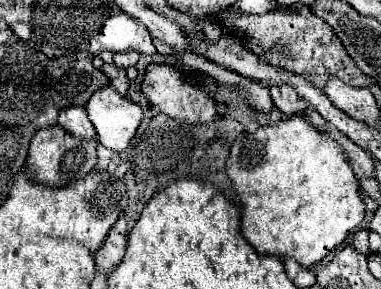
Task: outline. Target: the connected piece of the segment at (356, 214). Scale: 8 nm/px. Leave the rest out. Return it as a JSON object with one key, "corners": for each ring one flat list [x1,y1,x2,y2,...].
{"corners":[[300,116,240,134,230,148,226,176,240,200,240,232,260,256,294,258,310,268,344,242,364,218,358,180,346,156]]}

